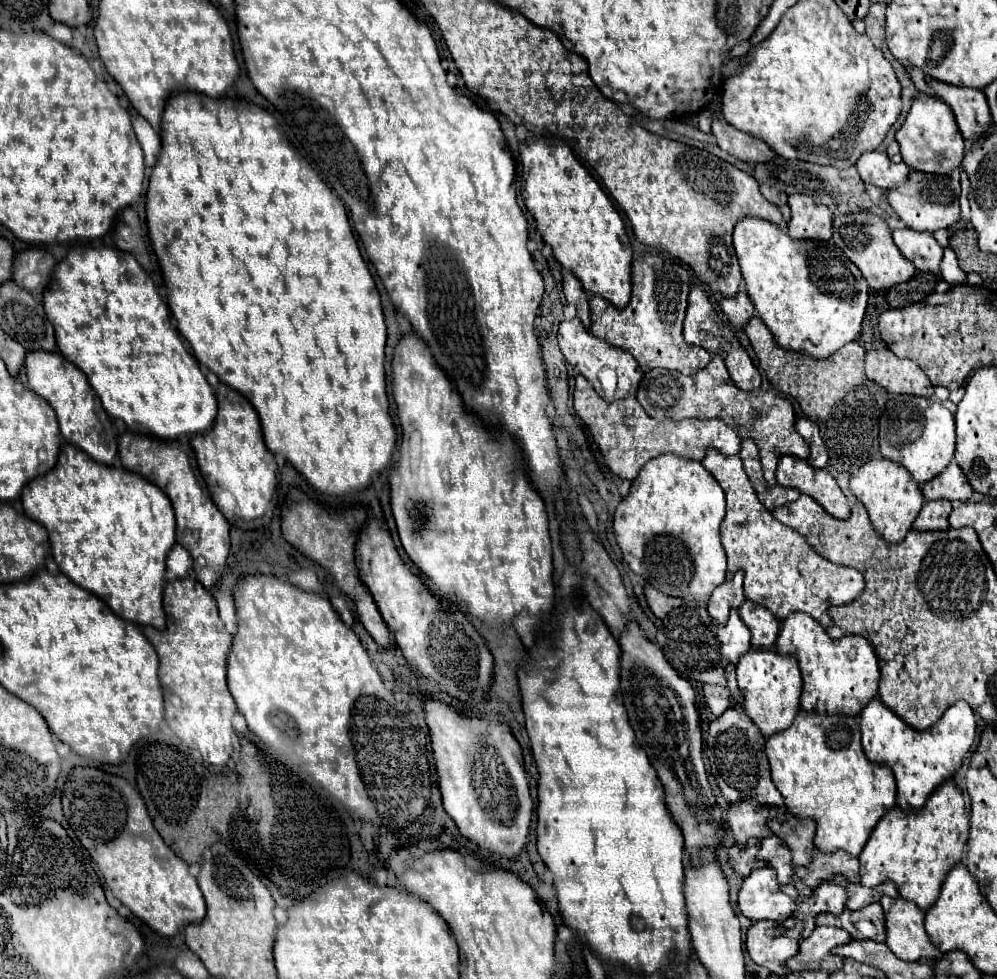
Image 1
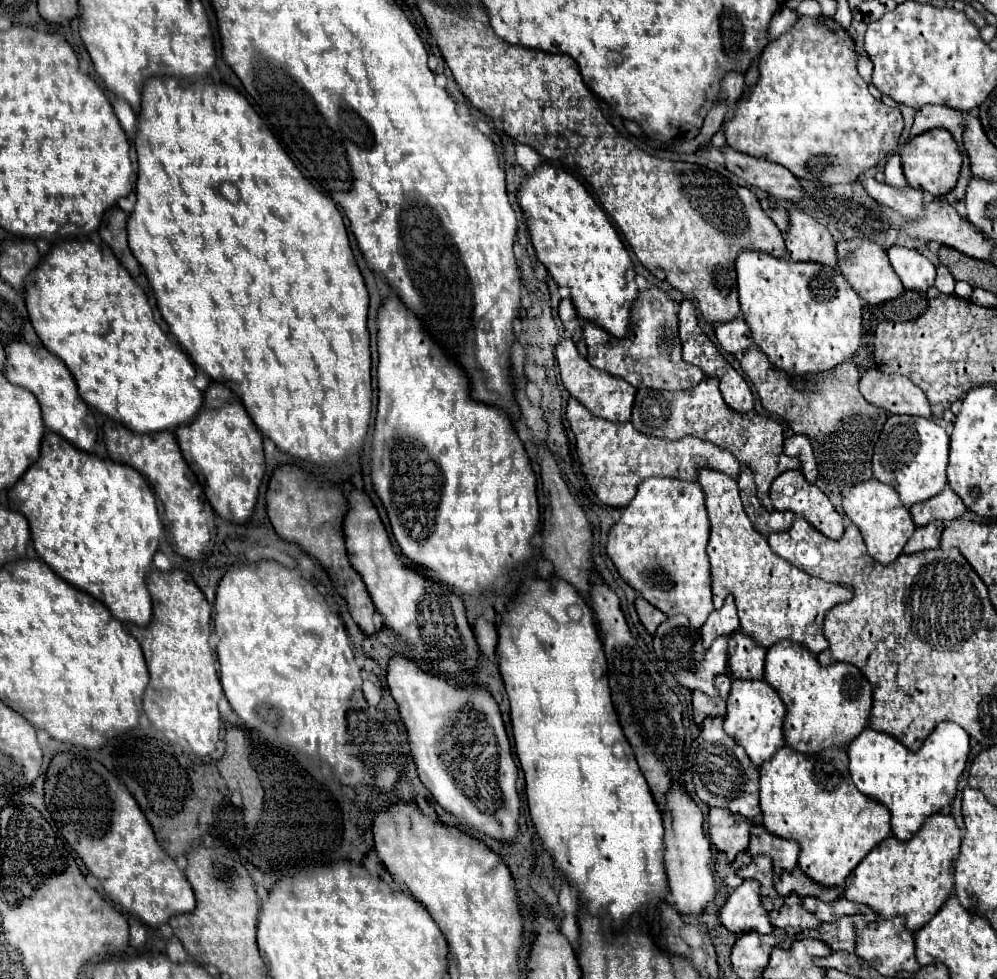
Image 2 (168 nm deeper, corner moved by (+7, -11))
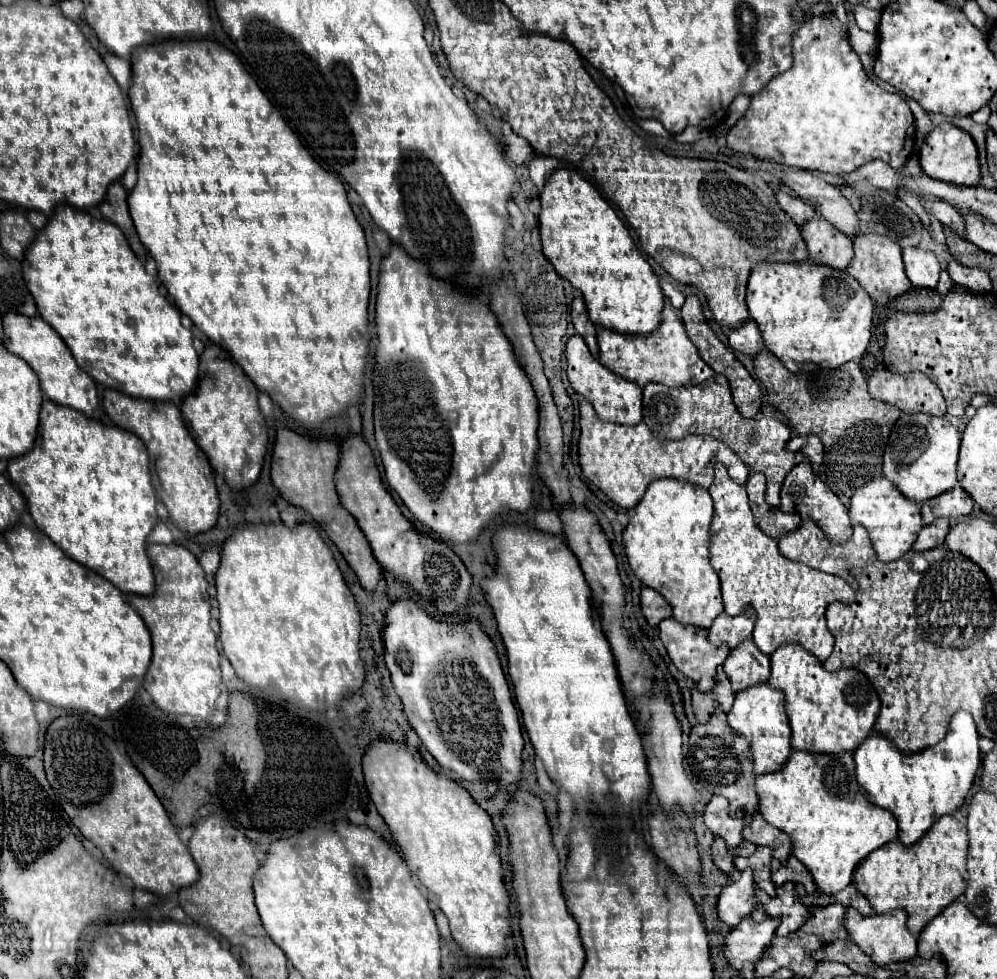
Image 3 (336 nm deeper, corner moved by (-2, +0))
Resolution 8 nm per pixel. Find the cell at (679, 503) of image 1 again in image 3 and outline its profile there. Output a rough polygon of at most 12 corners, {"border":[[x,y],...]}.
{"border":[[649,483],[623,531],[629,567],[709,629],[723,611],[709,559],[713,503]]}

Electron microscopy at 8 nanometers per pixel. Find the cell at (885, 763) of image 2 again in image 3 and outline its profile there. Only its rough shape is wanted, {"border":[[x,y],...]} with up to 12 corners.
{"border":[[967,711],[911,755],[873,731],[857,783],[919,841],[963,805],[981,761]]}

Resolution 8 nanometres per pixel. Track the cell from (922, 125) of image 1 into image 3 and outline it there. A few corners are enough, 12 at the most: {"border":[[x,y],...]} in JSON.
{"border":[[953,123],[921,145],[925,175],[977,185],[977,147]]}

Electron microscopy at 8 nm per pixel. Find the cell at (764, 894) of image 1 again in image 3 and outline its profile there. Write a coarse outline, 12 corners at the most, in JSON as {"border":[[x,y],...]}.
{"border":[[753,871],[721,891],[717,913],[729,927],[767,917],[755,899]]}

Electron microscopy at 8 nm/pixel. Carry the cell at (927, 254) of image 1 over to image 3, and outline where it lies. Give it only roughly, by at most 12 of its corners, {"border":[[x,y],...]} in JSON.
{"border":[[905,247],[913,287],[937,287],[941,265],[933,251]]}

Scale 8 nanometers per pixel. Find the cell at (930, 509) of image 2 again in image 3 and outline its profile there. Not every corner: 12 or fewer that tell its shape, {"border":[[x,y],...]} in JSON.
{"border":[[953,487],[921,505],[925,525],[963,517],[973,499]]}

